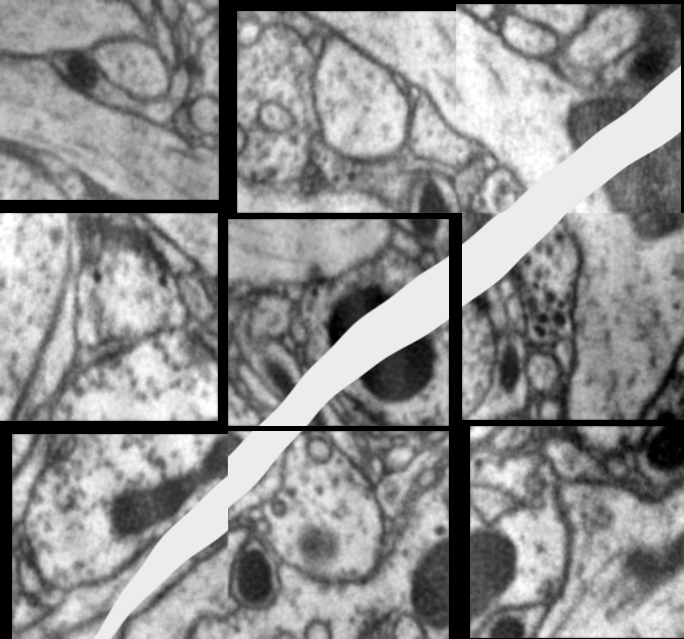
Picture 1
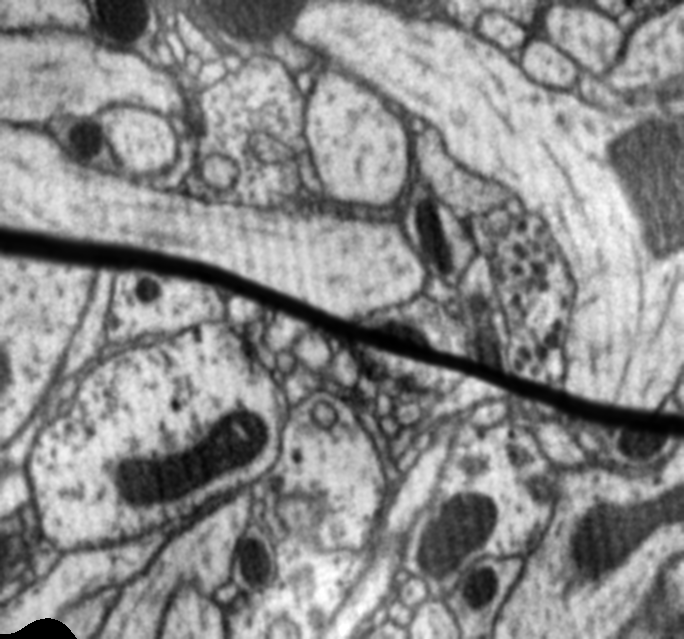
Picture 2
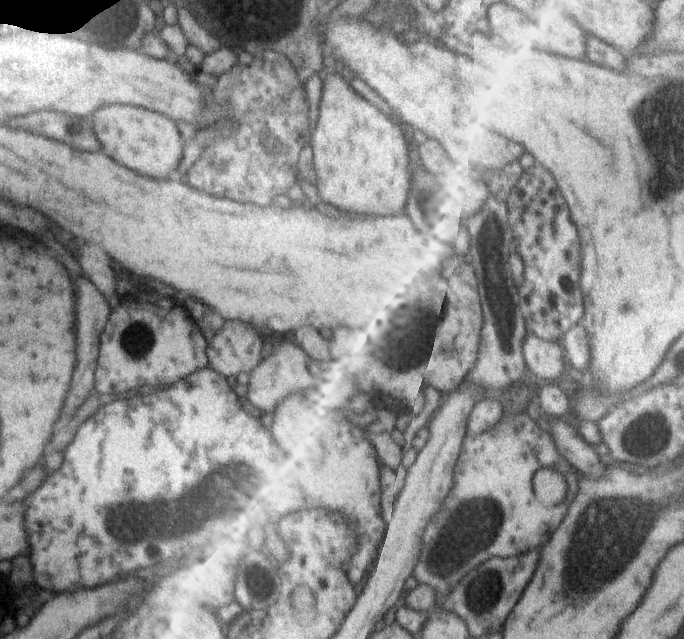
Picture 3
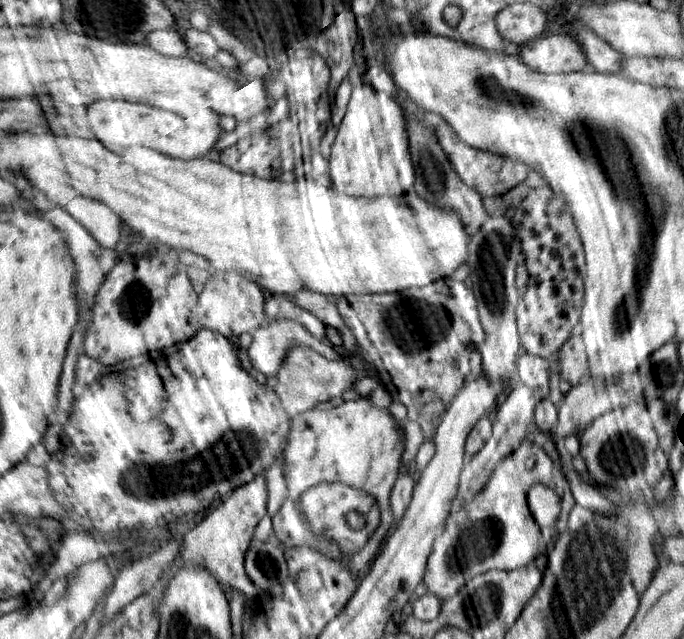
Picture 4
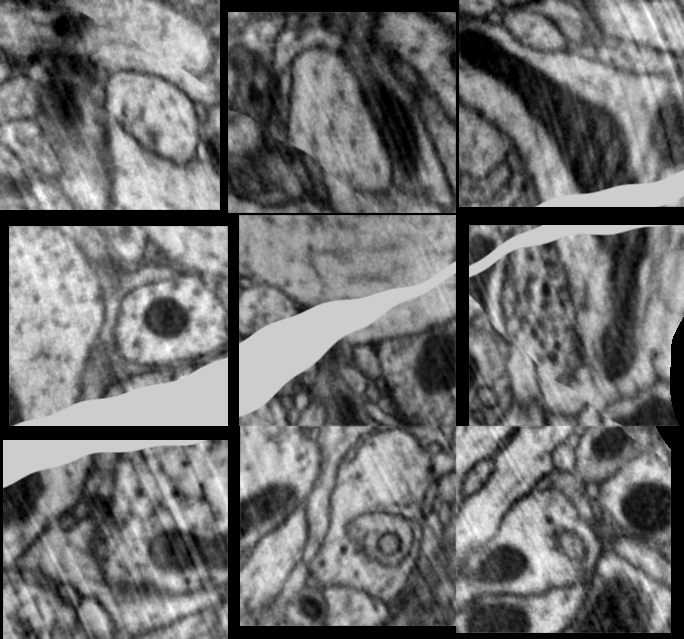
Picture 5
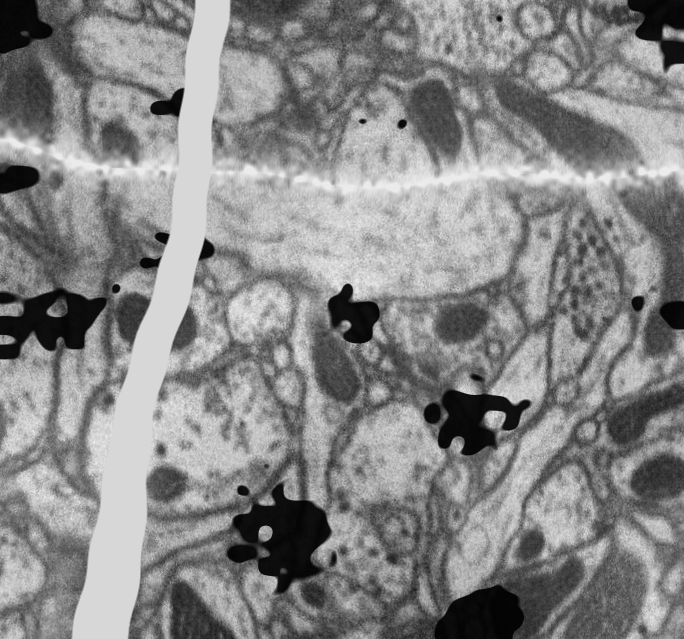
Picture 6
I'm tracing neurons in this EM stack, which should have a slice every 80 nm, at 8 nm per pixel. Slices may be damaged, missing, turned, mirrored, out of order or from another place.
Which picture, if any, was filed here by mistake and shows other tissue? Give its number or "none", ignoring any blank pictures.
none

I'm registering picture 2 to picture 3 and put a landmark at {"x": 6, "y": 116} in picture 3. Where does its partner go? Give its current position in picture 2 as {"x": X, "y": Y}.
{"x": 17, "y": 121}

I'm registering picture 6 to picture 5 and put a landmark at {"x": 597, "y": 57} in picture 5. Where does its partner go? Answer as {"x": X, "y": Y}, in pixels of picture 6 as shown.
{"x": 600, "y": 86}

